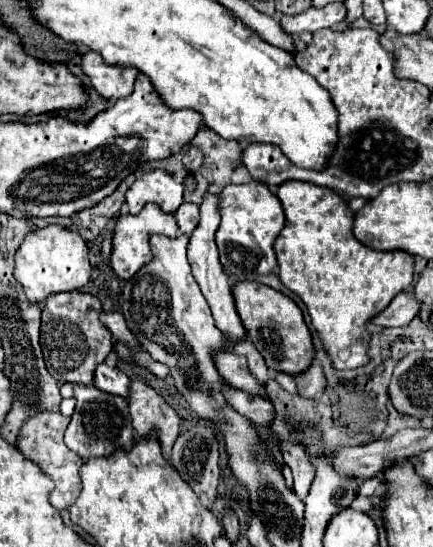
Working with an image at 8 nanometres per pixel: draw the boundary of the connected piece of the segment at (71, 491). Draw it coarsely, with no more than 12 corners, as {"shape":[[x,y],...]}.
{"shape":[[37,412],[17,436],[21,454],[55,482],[49,500],[73,506],[79,468],[63,432],[69,418]]}

